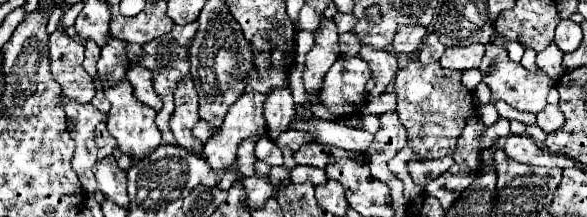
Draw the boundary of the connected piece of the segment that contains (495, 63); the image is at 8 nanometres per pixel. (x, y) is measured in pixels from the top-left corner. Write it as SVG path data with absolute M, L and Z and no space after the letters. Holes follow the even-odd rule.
M492 42L486 44L486 54L484 54L482 62L480 62L480 72L482 72L482 80L486 84L490 84L492 100L504 100L512 108L532 112L532 114L538 114L540 110L544 110L546 96L548 96L550 88L554 86L554 82L546 74L542 74L542 72L530 74L526 68L522 68L522 64L512 62L508 58L508 52L506 52L504 46L496 46ZM512 98L518 98L518 100L512 100Z

